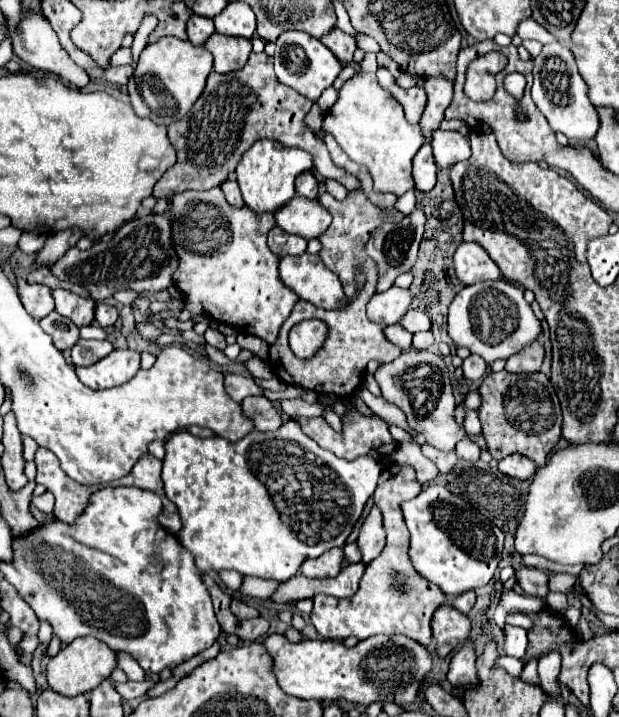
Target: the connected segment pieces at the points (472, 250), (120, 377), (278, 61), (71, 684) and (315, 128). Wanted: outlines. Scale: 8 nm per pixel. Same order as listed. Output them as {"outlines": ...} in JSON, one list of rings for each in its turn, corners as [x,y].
{"outlines":[[[[461,243],[455,251],[455,271],[457,277],[467,283],[479,283],[479,281],[495,281],[501,279],[499,267],[493,263],[493,259],[483,251],[479,243]]],[[[113,349],[91,367],[77,367],[77,377],[91,389],[109,389],[127,383],[139,371],[141,357],[131,349]]],[[[285,31],[277,39],[277,51],[275,51],[275,73],[281,83],[295,89],[297,93],[309,97],[311,101],[319,99],[323,89],[331,87],[337,75],[341,73],[343,65],[341,61],[315,37],[303,33],[303,31]]],[[[79,637],[61,649],[49,663],[47,663],[47,683],[53,691],[63,697],[77,697],[91,689],[95,689],[103,679],[107,679],[117,665],[115,651],[109,649],[105,643],[99,643],[95,637]]],[[[313,105],[313,109],[311,109],[309,115],[305,117],[305,125],[311,127],[313,133],[319,133],[319,129],[321,129],[321,121],[323,121],[323,111],[319,109],[319,105]]]]}

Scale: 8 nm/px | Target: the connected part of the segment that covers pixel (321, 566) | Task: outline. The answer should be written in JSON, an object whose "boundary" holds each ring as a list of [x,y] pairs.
{"boundary":[[[335,547],[325,551],[321,557],[307,559],[301,565],[301,573],[305,577],[315,577],[315,579],[325,579],[325,577],[337,577],[343,567],[343,549]]]}

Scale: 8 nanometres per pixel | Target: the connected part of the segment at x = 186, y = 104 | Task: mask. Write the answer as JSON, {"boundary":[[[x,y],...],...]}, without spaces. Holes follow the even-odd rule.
{"boundary":[[[161,37],[155,43],[149,43],[135,67],[133,77],[129,79],[129,97],[135,113],[147,117],[157,125],[171,125],[179,121],[203,93],[207,75],[213,69],[213,57],[203,45],[193,45],[177,37]],[[161,87],[163,91],[155,89]]]}

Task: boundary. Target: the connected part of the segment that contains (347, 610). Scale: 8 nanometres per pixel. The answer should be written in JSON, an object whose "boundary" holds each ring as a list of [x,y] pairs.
{"boundary":[[[391,463],[381,471],[379,485],[375,489],[375,503],[383,513],[383,525],[387,531],[387,545],[377,559],[373,559],[365,575],[361,579],[359,591],[349,599],[337,599],[329,595],[315,595],[313,597],[313,611],[311,623],[317,633],[325,639],[339,639],[357,637],[367,639],[373,635],[407,635],[409,639],[421,643],[423,647],[431,645],[431,617],[439,605],[445,603],[445,595],[439,587],[429,583],[427,579],[419,577],[413,571],[409,559],[409,529],[405,527],[405,519],[401,515],[401,501],[413,499],[421,493],[421,483],[417,483],[415,471],[409,465]]]}

